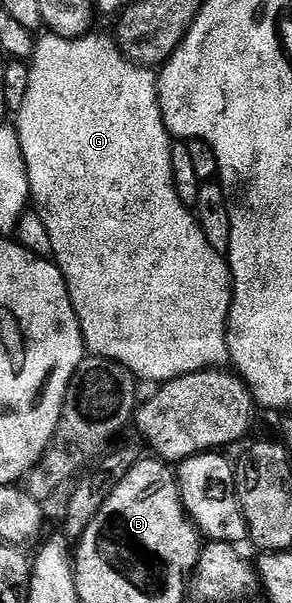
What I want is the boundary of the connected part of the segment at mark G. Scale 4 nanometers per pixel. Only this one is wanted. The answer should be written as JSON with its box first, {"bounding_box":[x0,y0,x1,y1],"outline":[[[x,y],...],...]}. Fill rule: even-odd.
{"bounding_box":[16,33,232,385],"outline":[[[46,33],[43,39],[41,36],[35,42],[28,77],[28,97],[24,97],[24,105],[20,105],[16,113],[20,149],[24,153],[28,169],[32,207],[43,219],[48,237],[51,238],[52,258],[68,285],[68,293],[80,321],[87,352],[116,359],[143,380],[151,379],[154,385],[161,385],[195,370],[194,351],[207,351],[210,355],[223,354],[224,332],[226,322],[230,319],[232,298],[230,264],[223,252],[208,245],[208,237],[204,237],[193,210],[186,207],[177,196],[170,152],[172,136],[166,130],[166,122],[158,104],[158,81],[155,72],[126,58],[111,36],[109,39],[106,35],[94,34],[71,37]]]}

